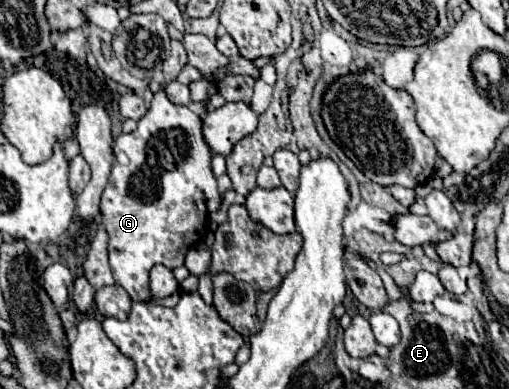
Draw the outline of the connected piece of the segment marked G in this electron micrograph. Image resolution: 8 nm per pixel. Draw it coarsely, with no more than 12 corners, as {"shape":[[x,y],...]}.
{"shape":[[165,82],[101,198],[109,266],[131,300],[175,270],[219,196],[201,118]]}

